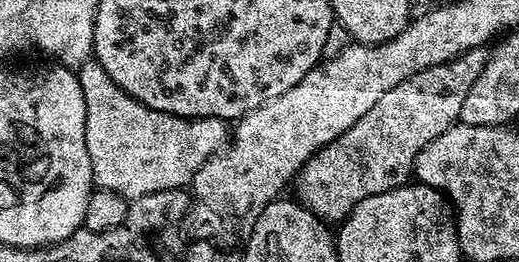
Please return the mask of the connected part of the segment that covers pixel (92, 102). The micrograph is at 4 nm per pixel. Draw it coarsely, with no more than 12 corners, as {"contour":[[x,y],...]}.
{"contour":[[99,60],[77,75],[92,181],[190,185],[228,125],[153,110]]}

